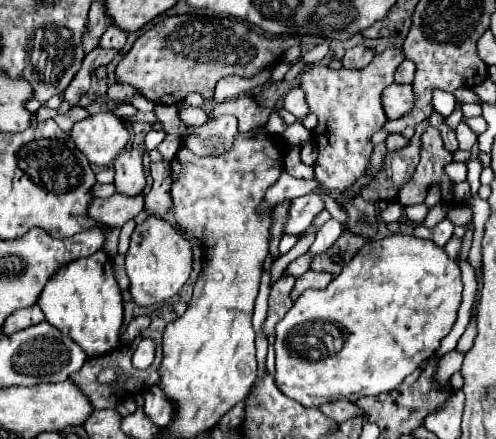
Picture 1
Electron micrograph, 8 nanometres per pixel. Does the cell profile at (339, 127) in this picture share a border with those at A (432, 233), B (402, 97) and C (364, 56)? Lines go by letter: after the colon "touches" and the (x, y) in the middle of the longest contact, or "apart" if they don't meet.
A: apart
B: touches (381, 99)
C: touches (362, 66)

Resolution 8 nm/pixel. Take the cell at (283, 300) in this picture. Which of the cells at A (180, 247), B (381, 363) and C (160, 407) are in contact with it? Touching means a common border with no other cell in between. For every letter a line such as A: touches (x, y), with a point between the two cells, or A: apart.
A: apart
B: touches (282, 317)
C: apart

